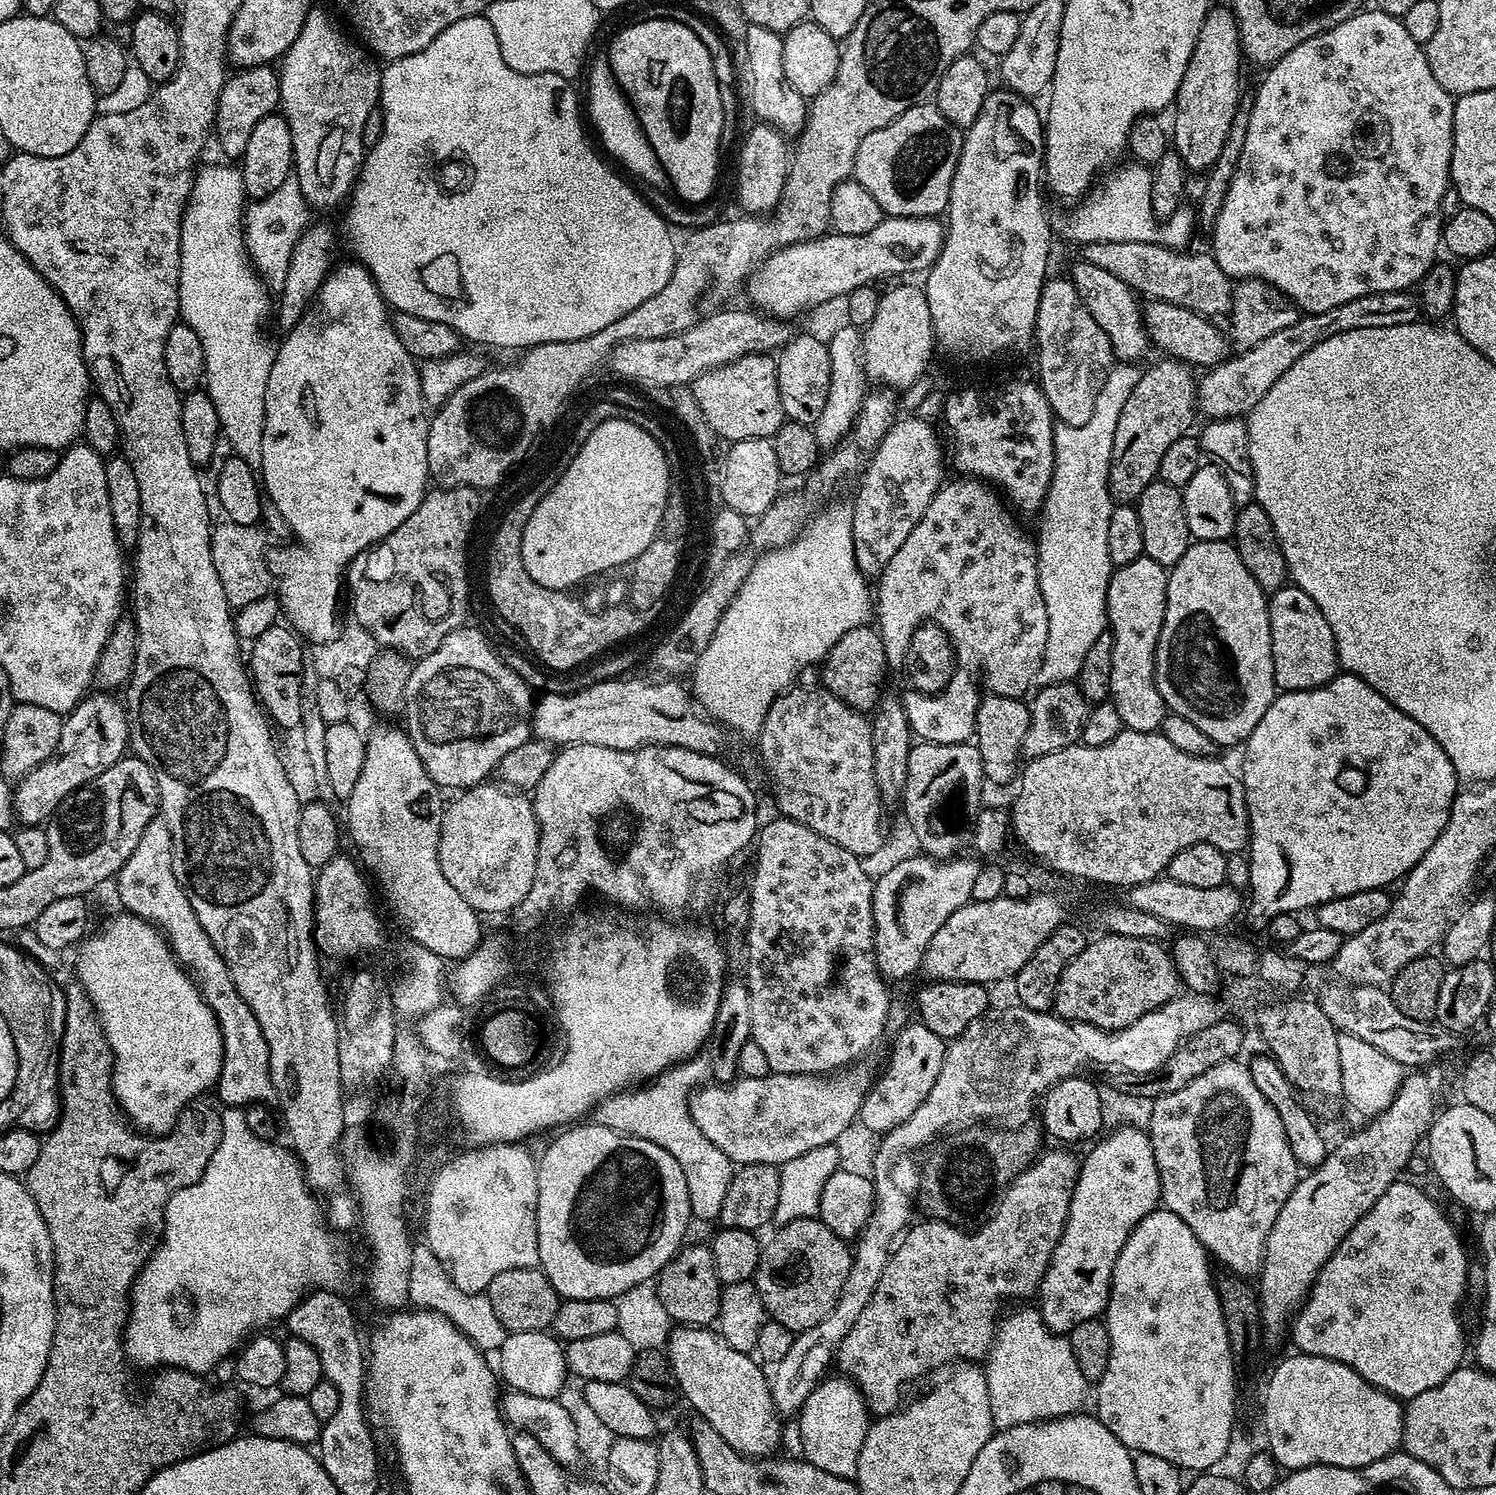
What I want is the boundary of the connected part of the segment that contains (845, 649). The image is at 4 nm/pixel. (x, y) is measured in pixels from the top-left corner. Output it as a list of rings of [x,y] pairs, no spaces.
[[[865,626],[846,630],[846,634],[842,634],[838,642],[834,642],[834,646],[822,661],[822,684],[827,692],[846,702],[846,706],[856,712],[868,714],[880,703],[885,691],[884,668],[886,669],[884,647],[877,629]]]

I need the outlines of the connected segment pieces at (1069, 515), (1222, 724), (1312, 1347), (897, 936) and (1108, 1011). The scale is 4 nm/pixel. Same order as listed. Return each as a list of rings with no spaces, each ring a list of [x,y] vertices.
[[[1132,364],[1113,367],[1108,379],[1098,393],[1098,402],[1094,402],[1094,413],[1086,426],[1074,427],[1057,423],[1053,427],[1054,466],[1048,492],[1044,495],[1044,506],[1038,513],[1040,519],[1040,540],[1038,536],[1038,563],[1040,566],[1040,589],[1046,602],[1048,619],[1048,637],[1042,666],[1038,677],[1044,686],[1055,686],[1072,682],[1079,677],[1082,658],[1086,658],[1090,646],[1098,634],[1106,631],[1108,623],[1108,583],[1114,571],[1110,562],[1110,550],[1106,547],[1106,537],[1110,534],[1110,514],[1114,507],[1112,495],[1108,493],[1108,471],[1114,442],[1114,431],[1121,418],[1122,409],[1130,391],[1140,380],[1141,371]]]
[[[1198,540],[1189,543],[1186,554],[1178,558],[1178,562],[1173,564],[1168,573],[1168,597],[1166,598],[1166,618],[1162,622],[1162,630],[1158,638],[1156,647],[1156,685],[1162,694],[1167,711],[1169,713],[1190,718],[1202,734],[1206,734],[1217,746],[1224,744],[1243,745],[1248,736],[1262,722],[1262,714],[1270,710],[1270,706],[1276,700],[1278,689],[1274,678],[1274,658],[1272,657],[1272,647],[1270,646],[1270,614],[1268,613],[1268,596],[1254,582],[1254,574],[1242,566],[1242,558],[1238,554],[1235,543],[1228,540]]]
[[[1397,1182],[1392,1184],[1378,1202],[1369,1210],[1363,1218],[1354,1225],[1350,1234],[1334,1250],[1334,1254],[1322,1266],[1312,1291],[1308,1293],[1304,1305],[1296,1313],[1290,1324],[1290,1340],[1297,1344],[1299,1351],[1306,1356],[1325,1356],[1331,1360],[1342,1362],[1346,1366],[1353,1368],[1366,1382],[1370,1382],[1375,1388],[1380,1388],[1384,1392],[1396,1397],[1401,1402],[1413,1400],[1422,1390],[1430,1390],[1434,1386],[1442,1383],[1451,1372],[1465,1363],[1464,1360],[1464,1328],[1460,1325],[1460,1320],[1456,1317],[1456,1307],[1460,1304],[1460,1299],[1464,1296],[1464,1287],[1468,1284],[1468,1256],[1464,1253],[1464,1248],[1460,1242],[1460,1236],[1456,1233],[1454,1225],[1448,1221],[1448,1216],[1423,1192],[1420,1188],[1415,1188],[1412,1184]]]
[[[916,855],[908,861],[897,859],[893,868],[888,868],[874,880],[872,901],[874,902],[874,926],[876,927],[876,968],[885,981],[904,980],[912,971],[919,969],[924,961],[924,954],[934,934],[942,930],[946,918],[954,914],[961,906],[972,900],[974,882],[978,879],[981,865],[965,858],[934,860],[931,856]]]
[[[1103,935],[1088,943],[1082,954],[1078,954],[1078,958],[1074,958],[1074,962],[1062,970],[1062,978],[1056,987],[1055,1015],[1065,1020],[1090,1023],[1098,1028],[1118,1029],[1138,1022],[1143,1015],[1175,1000],[1182,988],[1181,976],[1169,949],[1163,948],[1163,943],[1141,937]]]

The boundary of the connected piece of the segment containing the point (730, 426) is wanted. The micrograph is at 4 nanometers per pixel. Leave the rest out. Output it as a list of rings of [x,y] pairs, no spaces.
[[[771,355],[743,356],[729,364],[709,368],[692,381],[690,391],[705,423],[725,441],[771,438],[786,423],[778,394],[776,361]]]

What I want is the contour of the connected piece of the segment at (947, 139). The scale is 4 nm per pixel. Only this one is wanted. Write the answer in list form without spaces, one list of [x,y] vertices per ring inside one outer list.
[[[928,102],[913,104],[912,107],[906,109],[894,122],[890,122],[878,130],[874,130],[870,134],[866,134],[866,138],[862,138],[862,146],[858,146],[858,154],[856,155],[854,178],[862,186],[866,186],[866,190],[870,190],[870,195],[874,197],[874,202],[878,202],[878,206],[888,216],[931,216],[936,218],[947,209],[948,199],[950,198],[950,186],[952,185],[954,170],[958,166],[958,158],[960,157],[963,145],[964,132],[961,129],[955,128],[936,107]]]

